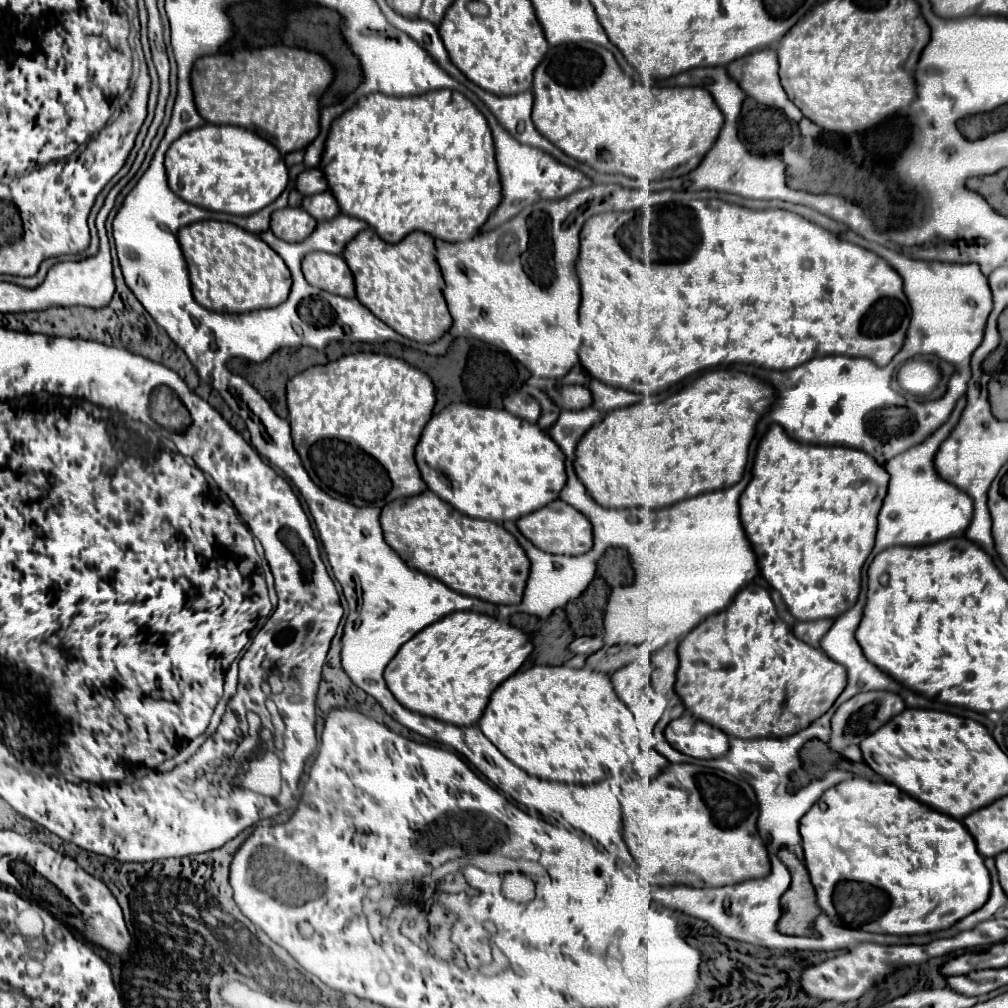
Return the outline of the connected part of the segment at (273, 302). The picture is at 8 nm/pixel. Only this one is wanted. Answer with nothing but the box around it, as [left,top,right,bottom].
[178,220,292,314]

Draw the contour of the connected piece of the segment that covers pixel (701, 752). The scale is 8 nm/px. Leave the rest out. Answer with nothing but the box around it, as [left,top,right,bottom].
[664,714,728,758]

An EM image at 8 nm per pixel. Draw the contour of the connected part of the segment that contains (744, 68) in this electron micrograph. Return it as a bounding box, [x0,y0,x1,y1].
[728,48,802,120]

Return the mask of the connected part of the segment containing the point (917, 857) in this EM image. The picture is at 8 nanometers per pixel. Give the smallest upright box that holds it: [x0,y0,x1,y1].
[800,778,990,936]

